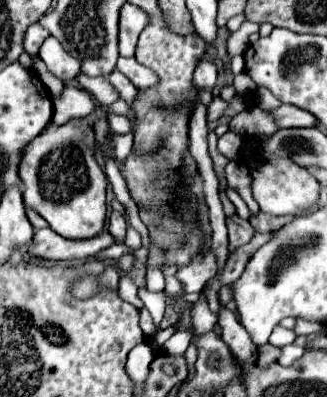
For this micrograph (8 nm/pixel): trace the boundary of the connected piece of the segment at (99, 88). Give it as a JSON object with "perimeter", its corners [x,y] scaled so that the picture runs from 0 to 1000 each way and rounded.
{"perimeter":[[[242,189],[235,209],[248,224],[260,224],[272,239],[284,239],[309,264],[346,264],[352,254],[364,254],[364,234],[339,219],[339,209],[327,204],[327,194],[266,194],[266,189]]]}

